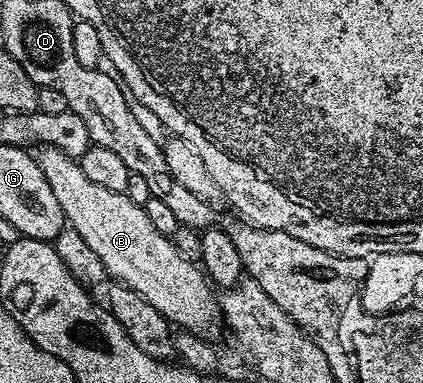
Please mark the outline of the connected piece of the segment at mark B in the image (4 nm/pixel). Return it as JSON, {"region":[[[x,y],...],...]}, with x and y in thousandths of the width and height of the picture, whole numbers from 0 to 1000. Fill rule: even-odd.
{"region":[[[95,384],[87,415],[97,433],[97,454],[106,454],[106,475],[116,475],[116,488],[135,514],[135,530],[144,535],[151,577],[173,601],[182,601],[191,621],[201,621],[201,632],[229,661],[229,674],[239,674],[239,695],[248,695],[265,734],[305,747],[305,757],[324,757],[324,768],[333,768],[333,778],[343,778],[343,789],[352,789],[352,799],[362,799],[362,809],[371,809],[395,833],[395,843],[416,859],[482,893],[508,883],[499,877],[513,875],[518,856],[522,867],[522,817],[499,734],[489,728],[473,692],[437,684],[437,674],[418,663],[402,621],[362,593],[362,580],[352,580],[345,540],[317,533],[298,501],[248,496],[248,486],[229,486],[229,475],[210,475],[210,465],[201,465],[201,444],[191,444],[184,415],[154,405],[144,392]]]}

